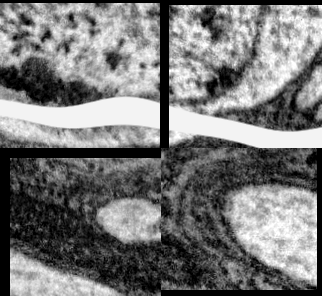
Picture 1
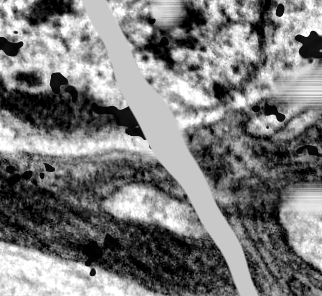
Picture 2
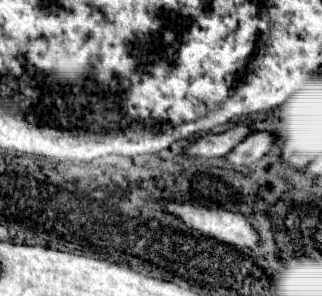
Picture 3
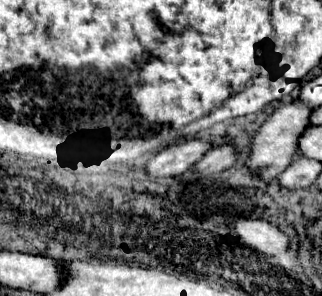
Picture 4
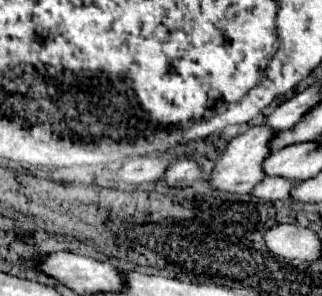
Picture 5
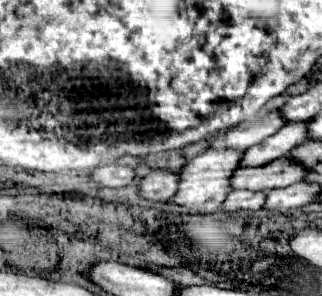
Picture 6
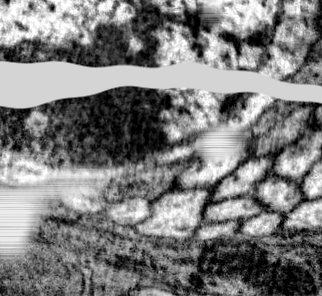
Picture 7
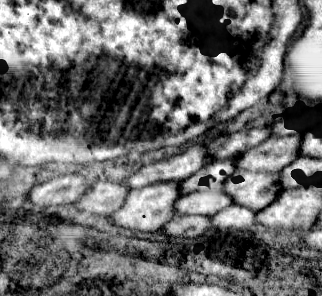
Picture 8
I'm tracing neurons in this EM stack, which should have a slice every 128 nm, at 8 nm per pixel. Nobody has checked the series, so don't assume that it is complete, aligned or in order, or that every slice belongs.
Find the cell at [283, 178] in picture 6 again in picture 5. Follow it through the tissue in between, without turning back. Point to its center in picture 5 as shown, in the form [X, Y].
[303, 162]

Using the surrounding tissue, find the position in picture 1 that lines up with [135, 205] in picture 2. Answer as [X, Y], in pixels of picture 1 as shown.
[147, 221]

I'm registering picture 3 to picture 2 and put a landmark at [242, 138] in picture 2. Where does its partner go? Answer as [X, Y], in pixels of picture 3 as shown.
[231, 144]

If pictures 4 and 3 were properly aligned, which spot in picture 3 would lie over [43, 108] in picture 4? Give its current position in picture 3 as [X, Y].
[45, 108]

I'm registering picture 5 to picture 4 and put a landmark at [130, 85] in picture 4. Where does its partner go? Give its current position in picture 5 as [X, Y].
[131, 84]

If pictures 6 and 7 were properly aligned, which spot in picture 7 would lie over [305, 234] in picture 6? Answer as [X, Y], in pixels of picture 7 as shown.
[306, 243]

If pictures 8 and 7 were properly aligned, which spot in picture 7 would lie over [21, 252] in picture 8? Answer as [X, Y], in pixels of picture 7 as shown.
[20, 271]

